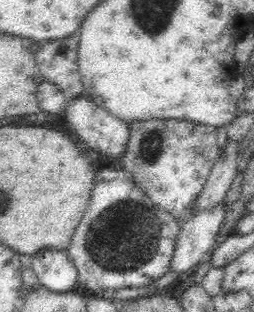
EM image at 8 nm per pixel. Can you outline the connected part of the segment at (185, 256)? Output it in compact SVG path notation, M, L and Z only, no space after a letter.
M222 203L210 210L202 210L181 223L175 249L167 272L186 278L196 265L208 257L208 250L216 241L224 222L226 206Z

